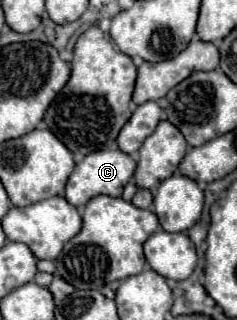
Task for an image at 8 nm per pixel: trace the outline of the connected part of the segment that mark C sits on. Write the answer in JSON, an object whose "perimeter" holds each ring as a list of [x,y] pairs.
{"perimeter":[[[116,150],[116,152],[96,152],[96,154],[90,154],[90,156],[84,158],[84,162],[76,164],[74,172],[70,174],[68,184],[66,184],[66,200],[72,206],[82,208],[90,198],[94,198],[98,194],[122,196],[122,190],[130,182],[134,170],[136,170],[136,162],[128,154],[124,154],[120,150]]]}

